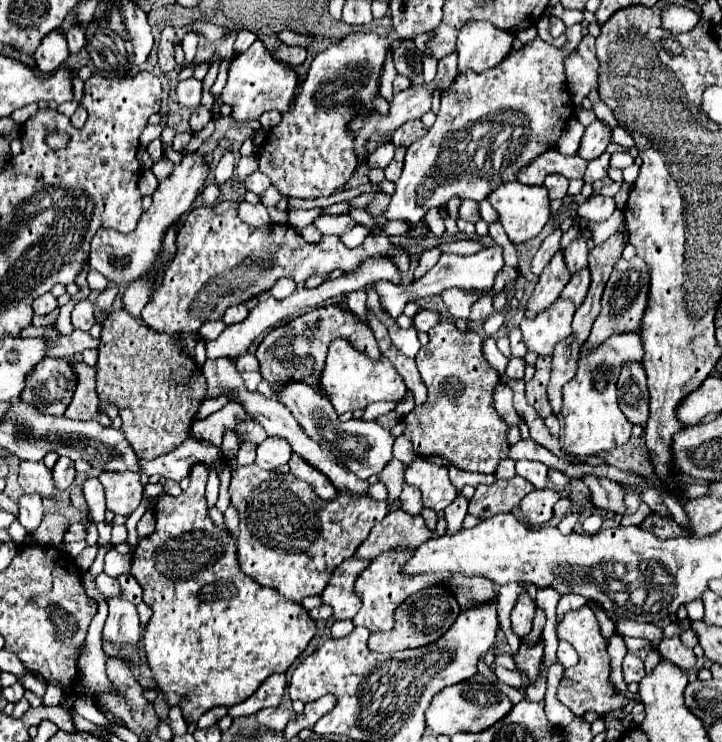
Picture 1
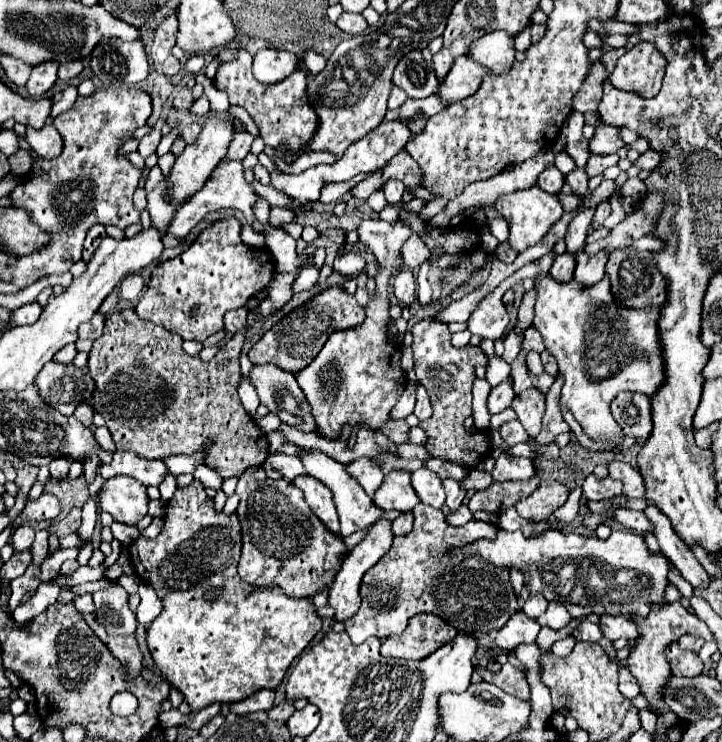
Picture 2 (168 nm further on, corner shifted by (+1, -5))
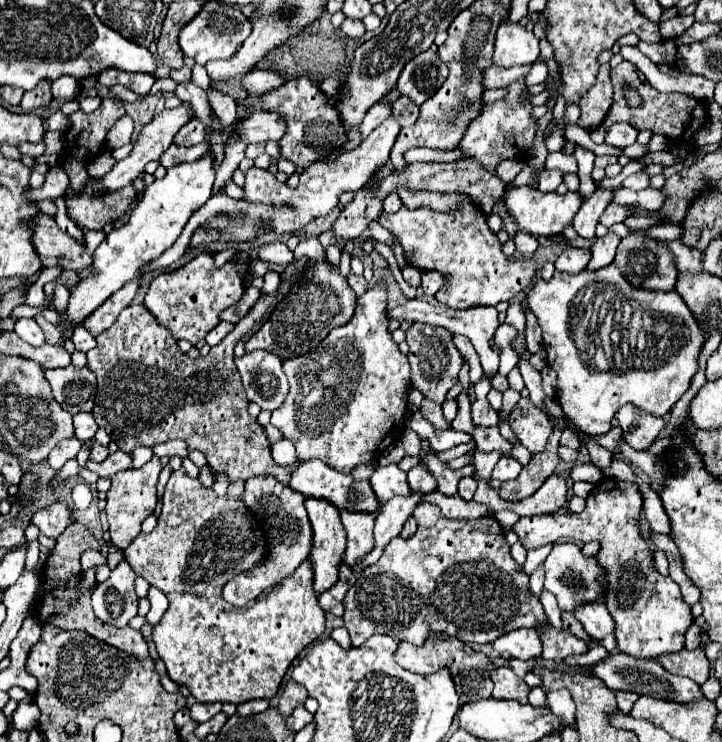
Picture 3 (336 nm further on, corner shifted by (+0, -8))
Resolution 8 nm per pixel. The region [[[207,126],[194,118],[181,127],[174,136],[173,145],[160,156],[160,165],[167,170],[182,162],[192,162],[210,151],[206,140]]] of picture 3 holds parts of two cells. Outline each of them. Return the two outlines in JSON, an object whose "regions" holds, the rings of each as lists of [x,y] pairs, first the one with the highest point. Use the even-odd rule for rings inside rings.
{"regions":[[[[194,118],[181,127],[174,136],[173,144],[183,147],[192,147],[206,139],[207,126],[200,119]]],[[[204,139],[204,141],[198,143],[198,145],[193,145],[192,147],[183,147],[173,144],[160,156],[160,165],[168,170],[182,162],[192,162],[199,159],[203,154],[210,151],[208,142],[209,141]]]]}

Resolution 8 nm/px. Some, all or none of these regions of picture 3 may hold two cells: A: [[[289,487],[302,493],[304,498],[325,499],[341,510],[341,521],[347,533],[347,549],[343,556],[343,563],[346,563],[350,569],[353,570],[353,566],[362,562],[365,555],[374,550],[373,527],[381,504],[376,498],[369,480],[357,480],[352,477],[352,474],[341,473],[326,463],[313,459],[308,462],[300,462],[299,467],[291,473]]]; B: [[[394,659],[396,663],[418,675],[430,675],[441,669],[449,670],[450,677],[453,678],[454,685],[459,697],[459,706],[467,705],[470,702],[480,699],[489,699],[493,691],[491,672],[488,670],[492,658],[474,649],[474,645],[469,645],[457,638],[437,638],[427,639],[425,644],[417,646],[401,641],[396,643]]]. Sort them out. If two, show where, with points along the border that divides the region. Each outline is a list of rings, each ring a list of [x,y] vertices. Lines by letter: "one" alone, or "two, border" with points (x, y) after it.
A: two, border (341, 510), (358, 511), (375, 514)
B: one

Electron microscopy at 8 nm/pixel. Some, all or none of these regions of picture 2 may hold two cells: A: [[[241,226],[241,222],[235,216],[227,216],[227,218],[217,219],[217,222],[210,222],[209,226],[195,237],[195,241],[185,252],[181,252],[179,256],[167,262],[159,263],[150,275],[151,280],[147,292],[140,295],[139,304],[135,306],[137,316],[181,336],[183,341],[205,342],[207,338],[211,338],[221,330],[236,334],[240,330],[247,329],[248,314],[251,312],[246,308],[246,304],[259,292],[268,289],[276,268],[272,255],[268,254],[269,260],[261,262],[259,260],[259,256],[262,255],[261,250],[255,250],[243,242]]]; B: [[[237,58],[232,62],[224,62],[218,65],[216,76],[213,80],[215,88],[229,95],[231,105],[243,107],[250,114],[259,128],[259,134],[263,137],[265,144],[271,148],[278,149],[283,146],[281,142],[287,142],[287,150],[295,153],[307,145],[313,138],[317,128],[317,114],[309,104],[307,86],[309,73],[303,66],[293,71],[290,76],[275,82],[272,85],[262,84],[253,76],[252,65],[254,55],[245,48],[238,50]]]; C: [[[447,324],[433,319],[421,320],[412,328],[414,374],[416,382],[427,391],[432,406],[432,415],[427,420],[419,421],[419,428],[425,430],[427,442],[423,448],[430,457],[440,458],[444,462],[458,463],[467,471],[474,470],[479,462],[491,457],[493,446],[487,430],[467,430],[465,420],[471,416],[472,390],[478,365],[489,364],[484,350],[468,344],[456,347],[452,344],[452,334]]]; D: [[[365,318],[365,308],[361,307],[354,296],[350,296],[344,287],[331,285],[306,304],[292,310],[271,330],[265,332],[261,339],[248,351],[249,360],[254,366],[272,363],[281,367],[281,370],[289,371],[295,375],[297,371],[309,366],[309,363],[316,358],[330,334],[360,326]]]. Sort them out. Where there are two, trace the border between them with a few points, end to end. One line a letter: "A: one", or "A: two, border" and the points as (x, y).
A: two, border (245, 306), (231, 309), (223, 316), (224, 329)
B: one
C: one
D: one

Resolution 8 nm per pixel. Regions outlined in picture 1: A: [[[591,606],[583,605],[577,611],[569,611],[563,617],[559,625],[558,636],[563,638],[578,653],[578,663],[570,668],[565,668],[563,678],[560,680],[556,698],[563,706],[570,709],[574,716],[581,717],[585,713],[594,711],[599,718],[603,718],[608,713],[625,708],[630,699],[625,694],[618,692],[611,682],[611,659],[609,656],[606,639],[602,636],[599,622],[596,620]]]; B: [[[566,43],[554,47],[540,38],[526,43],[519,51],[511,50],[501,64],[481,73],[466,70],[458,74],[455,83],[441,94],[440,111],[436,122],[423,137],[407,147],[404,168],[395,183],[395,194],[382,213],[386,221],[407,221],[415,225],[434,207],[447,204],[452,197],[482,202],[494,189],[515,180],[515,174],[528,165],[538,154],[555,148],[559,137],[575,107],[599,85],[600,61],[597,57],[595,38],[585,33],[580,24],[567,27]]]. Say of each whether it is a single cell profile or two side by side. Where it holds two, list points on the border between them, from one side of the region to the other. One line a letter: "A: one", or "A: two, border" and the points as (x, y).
A: one
B: two, border (584, 32), (576, 50), (564, 62), (566, 89), (574, 107)

